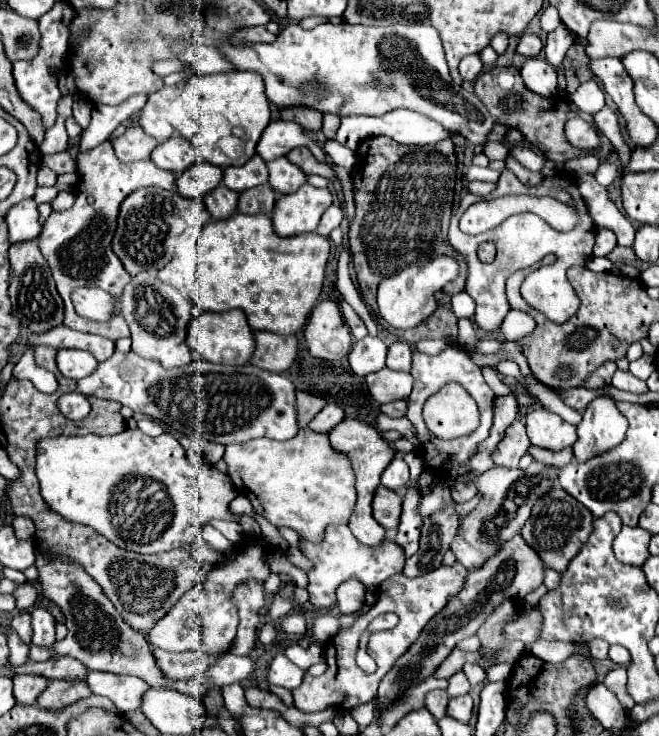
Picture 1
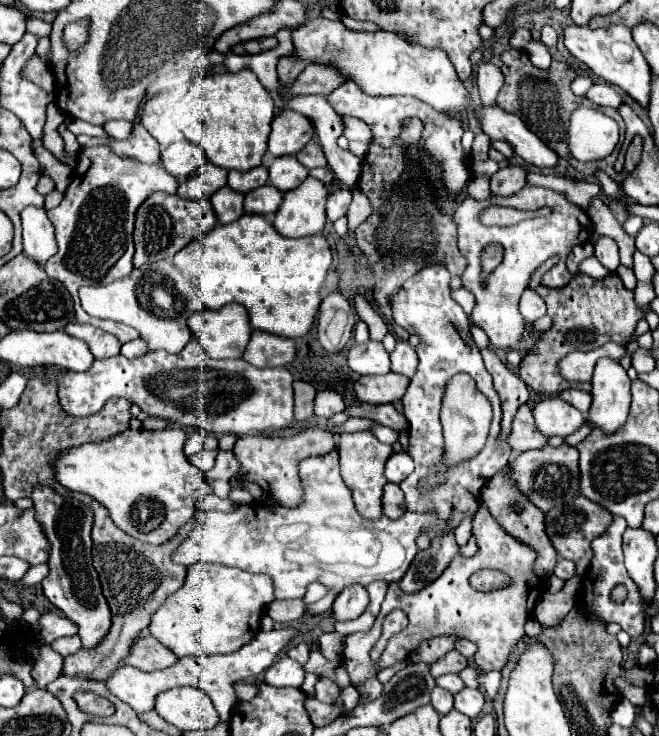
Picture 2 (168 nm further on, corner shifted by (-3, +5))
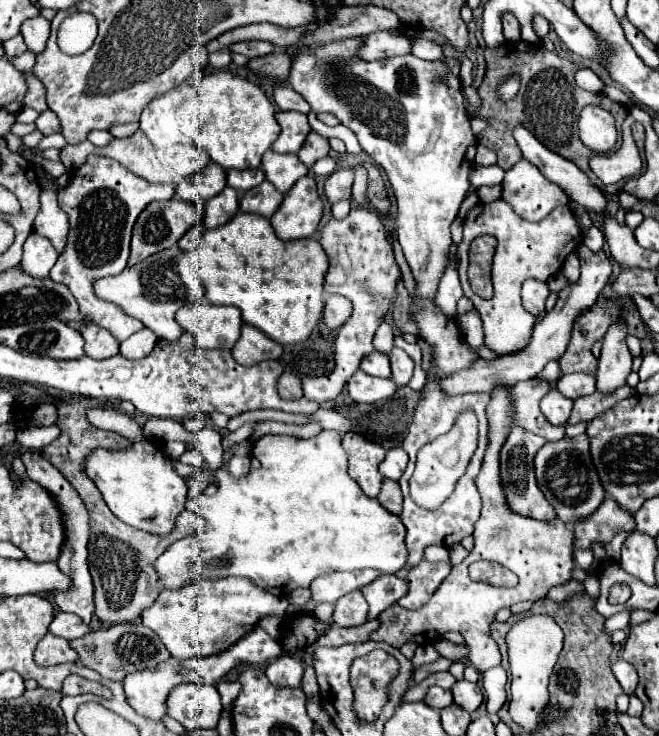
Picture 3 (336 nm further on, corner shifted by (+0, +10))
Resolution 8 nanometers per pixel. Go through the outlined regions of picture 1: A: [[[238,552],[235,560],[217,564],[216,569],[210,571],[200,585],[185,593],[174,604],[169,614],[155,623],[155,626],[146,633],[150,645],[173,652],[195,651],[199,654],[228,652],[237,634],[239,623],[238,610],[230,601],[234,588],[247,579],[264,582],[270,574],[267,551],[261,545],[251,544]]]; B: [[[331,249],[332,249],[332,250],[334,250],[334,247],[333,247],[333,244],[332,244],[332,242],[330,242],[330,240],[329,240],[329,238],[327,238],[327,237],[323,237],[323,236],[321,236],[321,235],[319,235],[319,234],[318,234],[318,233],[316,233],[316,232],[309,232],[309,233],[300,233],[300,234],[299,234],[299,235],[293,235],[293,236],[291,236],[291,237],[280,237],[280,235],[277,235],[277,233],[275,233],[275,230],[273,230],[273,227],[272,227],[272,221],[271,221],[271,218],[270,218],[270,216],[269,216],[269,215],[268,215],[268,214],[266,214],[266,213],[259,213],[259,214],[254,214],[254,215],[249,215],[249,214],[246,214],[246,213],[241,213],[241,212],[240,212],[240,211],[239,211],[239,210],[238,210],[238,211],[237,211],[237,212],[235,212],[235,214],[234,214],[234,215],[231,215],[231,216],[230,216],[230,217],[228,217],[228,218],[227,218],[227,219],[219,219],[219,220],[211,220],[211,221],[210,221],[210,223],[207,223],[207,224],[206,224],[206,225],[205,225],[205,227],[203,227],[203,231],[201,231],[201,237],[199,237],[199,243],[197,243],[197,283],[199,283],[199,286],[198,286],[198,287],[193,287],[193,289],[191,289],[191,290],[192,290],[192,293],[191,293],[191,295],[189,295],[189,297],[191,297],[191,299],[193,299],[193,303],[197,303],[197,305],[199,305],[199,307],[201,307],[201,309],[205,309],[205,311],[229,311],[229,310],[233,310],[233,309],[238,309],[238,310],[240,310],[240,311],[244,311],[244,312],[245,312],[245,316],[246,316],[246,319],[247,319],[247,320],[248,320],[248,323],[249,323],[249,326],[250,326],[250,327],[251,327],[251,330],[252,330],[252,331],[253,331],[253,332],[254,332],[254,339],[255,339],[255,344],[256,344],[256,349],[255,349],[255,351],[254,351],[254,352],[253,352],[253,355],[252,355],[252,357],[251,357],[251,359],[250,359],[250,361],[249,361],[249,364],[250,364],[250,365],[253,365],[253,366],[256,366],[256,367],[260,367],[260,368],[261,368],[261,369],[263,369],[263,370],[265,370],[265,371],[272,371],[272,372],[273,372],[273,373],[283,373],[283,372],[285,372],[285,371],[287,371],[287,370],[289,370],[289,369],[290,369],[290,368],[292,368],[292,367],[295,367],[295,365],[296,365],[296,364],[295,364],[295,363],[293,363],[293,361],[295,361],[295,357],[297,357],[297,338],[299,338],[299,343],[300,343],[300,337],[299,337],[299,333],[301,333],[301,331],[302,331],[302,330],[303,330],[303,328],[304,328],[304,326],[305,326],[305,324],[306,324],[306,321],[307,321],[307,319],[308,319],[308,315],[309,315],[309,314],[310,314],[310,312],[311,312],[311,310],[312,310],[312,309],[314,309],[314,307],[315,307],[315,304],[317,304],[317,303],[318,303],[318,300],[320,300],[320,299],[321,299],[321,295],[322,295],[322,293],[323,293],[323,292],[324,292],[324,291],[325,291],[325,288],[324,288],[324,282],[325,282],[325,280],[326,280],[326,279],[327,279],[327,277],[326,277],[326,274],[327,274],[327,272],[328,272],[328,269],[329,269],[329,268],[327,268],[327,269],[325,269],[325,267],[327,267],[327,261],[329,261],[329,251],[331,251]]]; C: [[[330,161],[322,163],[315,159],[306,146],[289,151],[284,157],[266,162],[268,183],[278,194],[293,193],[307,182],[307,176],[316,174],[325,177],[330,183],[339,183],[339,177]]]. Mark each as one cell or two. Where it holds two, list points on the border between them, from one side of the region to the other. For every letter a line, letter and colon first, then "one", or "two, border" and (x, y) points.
A: one
B: two, border (253, 331), (268, 330), (279, 334), (295, 333), (298, 335)
C: two, border (284, 157), (296, 164), (308, 175)

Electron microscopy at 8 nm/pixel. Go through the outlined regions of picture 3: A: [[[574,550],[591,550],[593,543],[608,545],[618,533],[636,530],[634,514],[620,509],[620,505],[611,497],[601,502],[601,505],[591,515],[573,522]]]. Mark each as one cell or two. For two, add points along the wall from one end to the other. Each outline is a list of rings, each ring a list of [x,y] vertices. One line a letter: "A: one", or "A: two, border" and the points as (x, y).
A: one

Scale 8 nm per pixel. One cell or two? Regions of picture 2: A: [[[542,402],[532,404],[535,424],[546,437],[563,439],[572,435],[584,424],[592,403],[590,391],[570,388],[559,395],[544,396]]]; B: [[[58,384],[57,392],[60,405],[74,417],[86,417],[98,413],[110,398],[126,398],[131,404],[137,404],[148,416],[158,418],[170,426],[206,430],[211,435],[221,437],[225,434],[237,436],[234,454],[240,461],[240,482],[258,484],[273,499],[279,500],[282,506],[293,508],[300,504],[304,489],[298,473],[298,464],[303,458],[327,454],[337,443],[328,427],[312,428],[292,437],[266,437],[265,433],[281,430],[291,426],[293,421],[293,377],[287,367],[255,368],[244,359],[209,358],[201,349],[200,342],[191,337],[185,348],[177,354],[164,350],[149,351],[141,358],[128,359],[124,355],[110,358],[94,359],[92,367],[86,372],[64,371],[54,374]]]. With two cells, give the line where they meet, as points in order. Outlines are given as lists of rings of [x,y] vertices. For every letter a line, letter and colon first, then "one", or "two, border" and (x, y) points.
A: two, border (558, 396), (573, 405), (585, 418)
B: two, border (264, 435), (260, 432), (258, 434), (248, 433), (237, 436)

